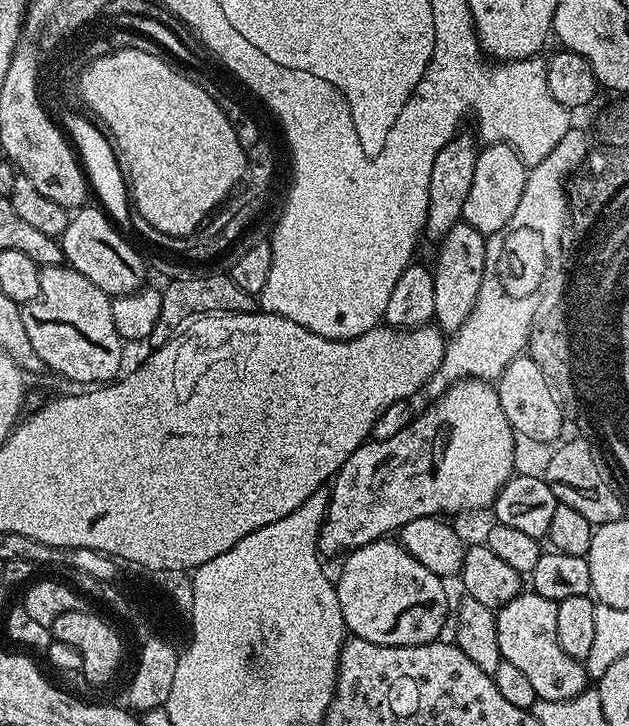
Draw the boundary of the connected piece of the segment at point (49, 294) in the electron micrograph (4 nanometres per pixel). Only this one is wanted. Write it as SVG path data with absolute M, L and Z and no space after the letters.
M49 264L41 267L38 278L38 294L30 298L28 304L21 307L22 326L30 337L30 346L38 358L42 358L45 369L49 373L57 372L68 380L80 384L76 386L103 386L115 381L121 375L120 363L124 360L125 341L121 340L118 330L114 330L114 314L112 300L90 282L78 270L64 264Z

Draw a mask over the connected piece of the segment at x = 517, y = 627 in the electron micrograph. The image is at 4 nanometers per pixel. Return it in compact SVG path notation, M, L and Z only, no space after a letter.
M531 590L521 591L506 606L496 612L498 626L498 650L500 659L511 662L534 686L534 694L542 700L559 702L574 698L589 687L587 667L581 661L570 658L558 644L558 603L542 598Z

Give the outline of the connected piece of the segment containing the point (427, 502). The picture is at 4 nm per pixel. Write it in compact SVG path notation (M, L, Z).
M465 378L456 384L450 385L441 396L435 397L431 403L432 405L421 416L419 413L413 419L412 424L406 426L406 430L402 430L402 434L394 434L394 438L386 438L385 440L369 439L361 448L354 450L350 454L350 458L346 458L346 462L340 467L340 471L336 473L331 481L328 512L324 516L324 525L320 527L320 534L316 537L316 547L321 557L328 558L328 556L336 555L339 557L351 549L361 548L375 540L383 540L402 526L406 526L406 522L414 522L414 518L448 514L444 512L476 512L479 508L491 509L495 505L496 496L502 490L502 486L514 474L512 464L514 462L516 440L512 426L502 410L502 402L498 398L495 387L487 380Z

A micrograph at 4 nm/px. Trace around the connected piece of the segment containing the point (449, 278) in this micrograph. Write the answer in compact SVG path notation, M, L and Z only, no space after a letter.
M463 222L454 225L439 241L440 250L434 263L434 320L441 332L455 334L466 322L478 302L478 294L483 288L484 275L490 268L488 244L485 233L474 230L474 226Z

